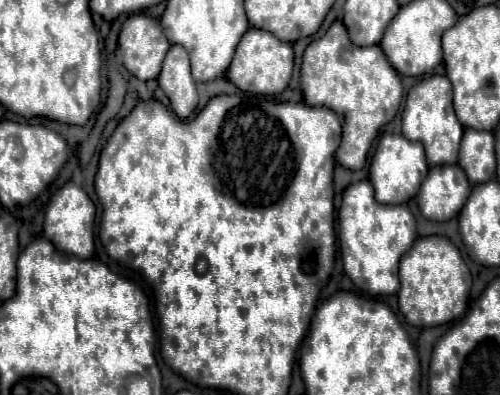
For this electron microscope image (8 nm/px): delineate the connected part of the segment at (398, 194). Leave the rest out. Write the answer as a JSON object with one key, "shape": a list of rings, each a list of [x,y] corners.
{"shape":[[[383,134],[379,138],[369,168],[369,180],[375,188],[375,200],[379,200],[381,204],[403,204],[411,200],[419,192],[419,184],[423,182],[425,170],[427,170],[427,160],[421,142],[411,142],[401,134]]]}

